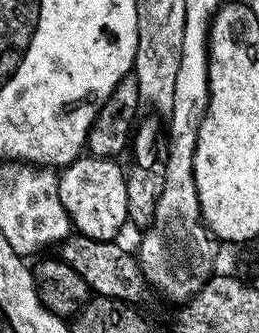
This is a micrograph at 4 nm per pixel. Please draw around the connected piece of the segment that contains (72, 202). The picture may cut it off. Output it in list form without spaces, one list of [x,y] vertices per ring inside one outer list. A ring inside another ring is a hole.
[[[80,156],[58,171],[59,195],[72,227],[78,233],[98,242],[113,242],[128,225],[127,175],[114,158]]]

